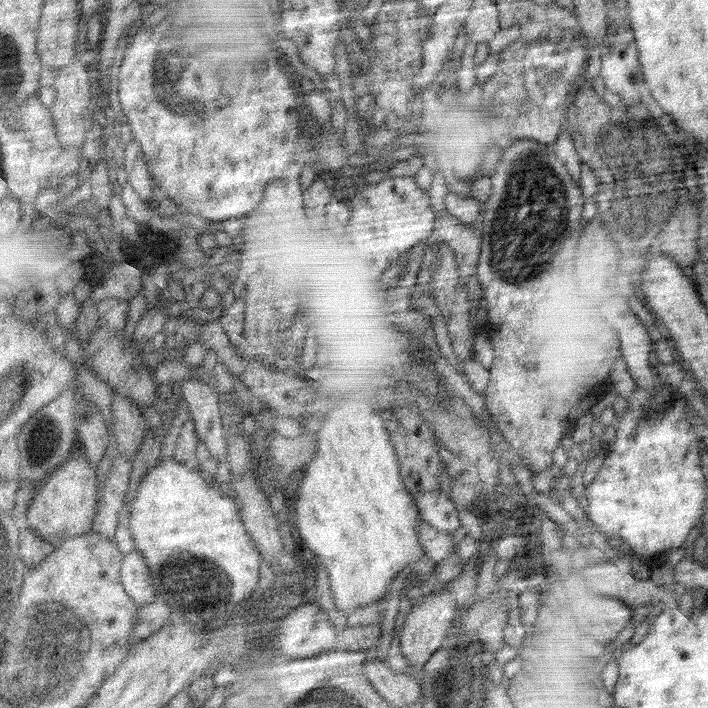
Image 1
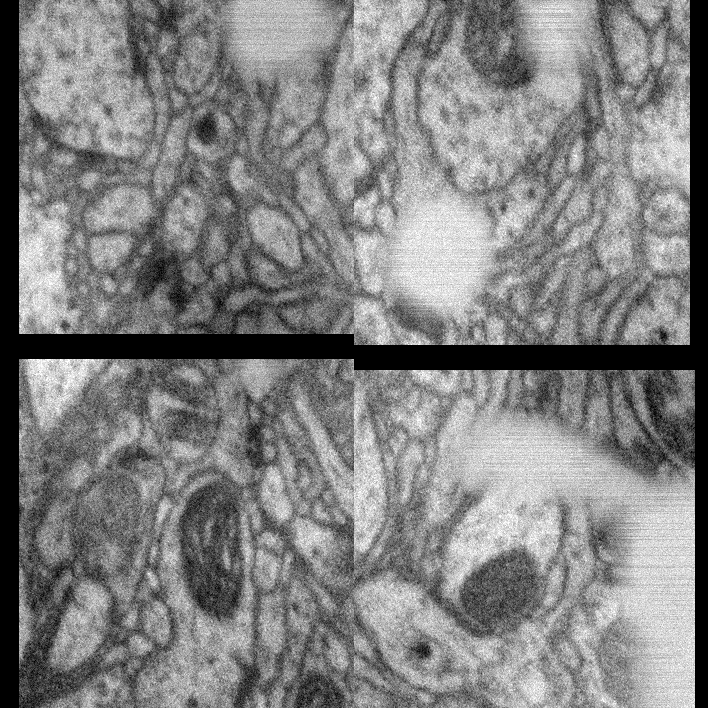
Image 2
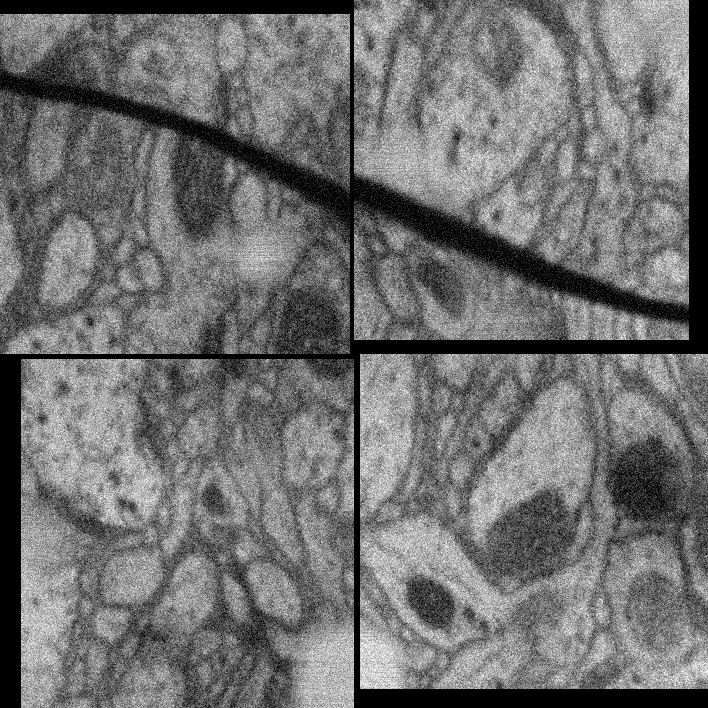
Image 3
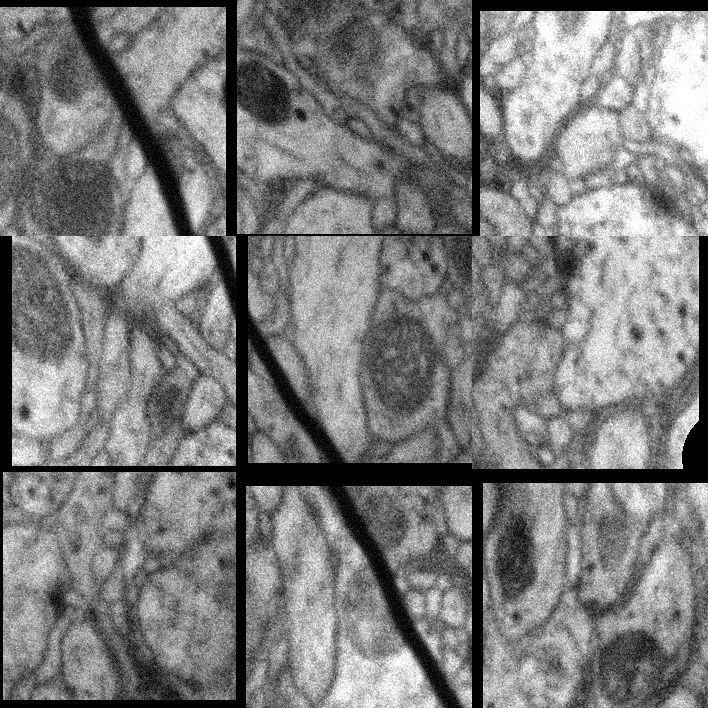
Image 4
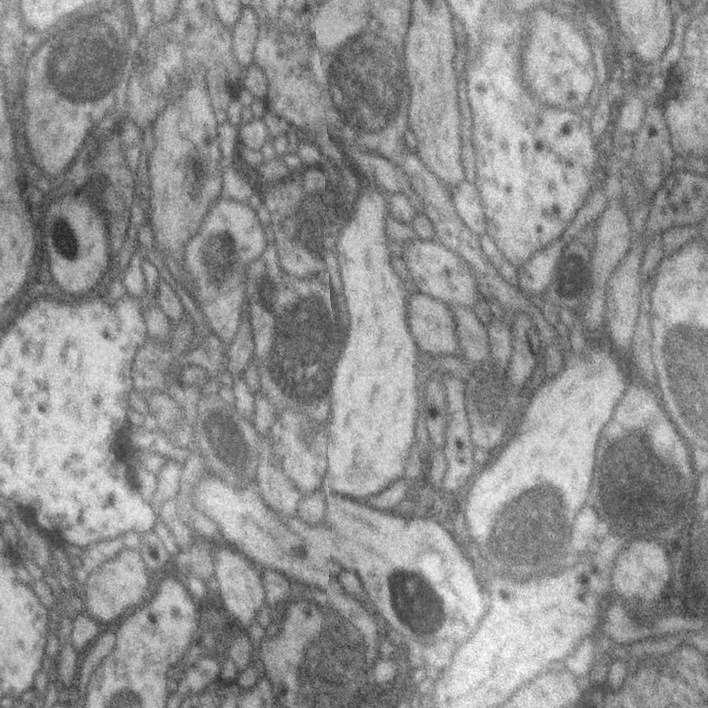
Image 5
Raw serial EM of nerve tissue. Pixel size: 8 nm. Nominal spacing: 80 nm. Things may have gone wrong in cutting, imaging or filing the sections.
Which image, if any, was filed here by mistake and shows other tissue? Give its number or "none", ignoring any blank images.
none

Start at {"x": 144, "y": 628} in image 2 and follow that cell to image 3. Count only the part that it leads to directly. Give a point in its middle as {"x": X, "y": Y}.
{"x": 146, "y": 264}

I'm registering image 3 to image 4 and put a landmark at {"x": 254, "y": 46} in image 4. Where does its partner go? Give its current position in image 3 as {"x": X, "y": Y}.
{"x": 433, "y": 647}

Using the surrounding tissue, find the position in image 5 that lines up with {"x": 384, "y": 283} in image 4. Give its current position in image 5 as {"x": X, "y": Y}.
{"x": 320, "y": 438}

